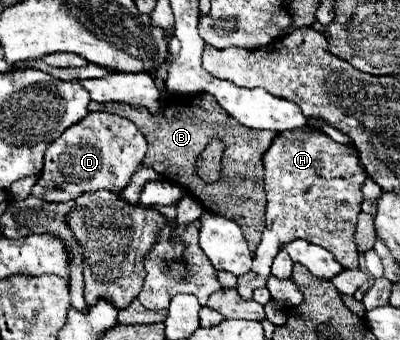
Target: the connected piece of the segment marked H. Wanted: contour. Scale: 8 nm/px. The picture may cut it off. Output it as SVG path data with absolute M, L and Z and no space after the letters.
M304 126L282 132L262 156L266 188L266 228L254 254L252 270L238 278L242 298L252 298L252 290L266 284L270 266L280 246L296 238L318 244L334 254L344 268L358 268L360 252L354 242L356 220L362 204L362 184L366 170L360 166L358 150L336 144L322 130Z

